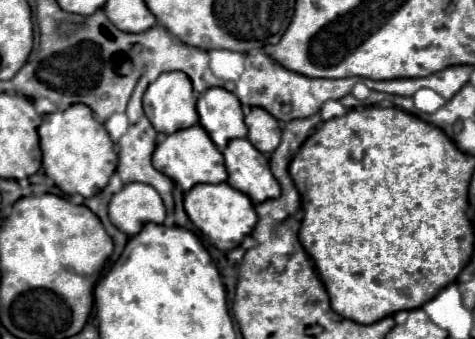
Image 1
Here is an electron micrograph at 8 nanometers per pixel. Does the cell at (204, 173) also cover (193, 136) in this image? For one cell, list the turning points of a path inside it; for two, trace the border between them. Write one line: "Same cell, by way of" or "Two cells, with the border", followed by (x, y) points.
Same cell, by way of (202, 175)

